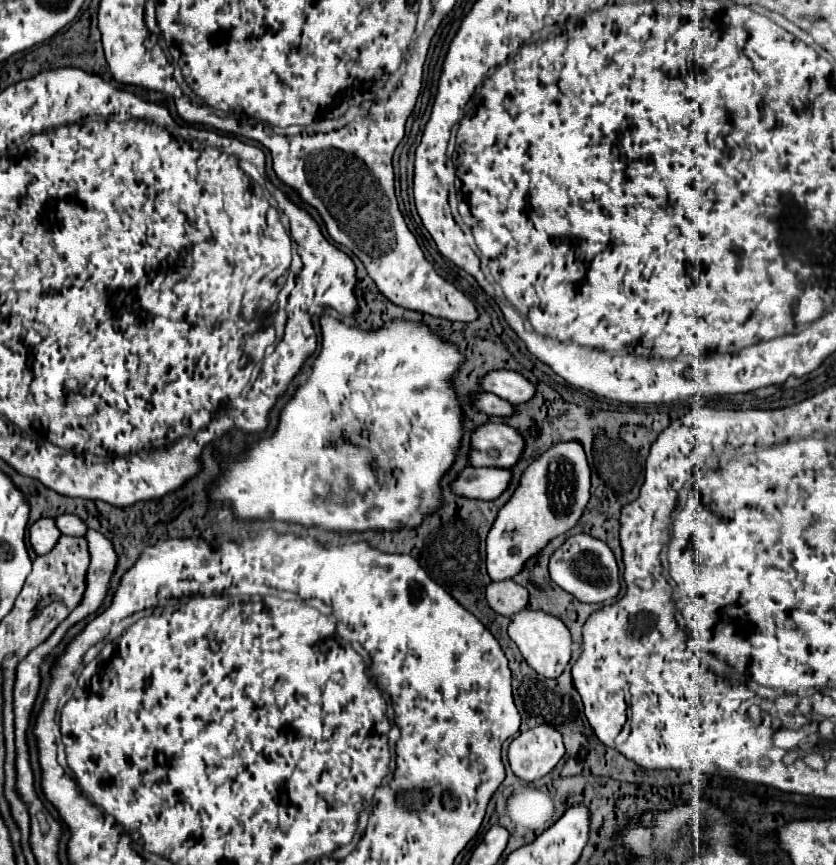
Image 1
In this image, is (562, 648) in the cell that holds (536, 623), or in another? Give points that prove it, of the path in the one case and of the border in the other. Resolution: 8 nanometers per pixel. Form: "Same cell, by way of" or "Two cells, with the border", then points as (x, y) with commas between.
Same cell, by way of (548, 638)

